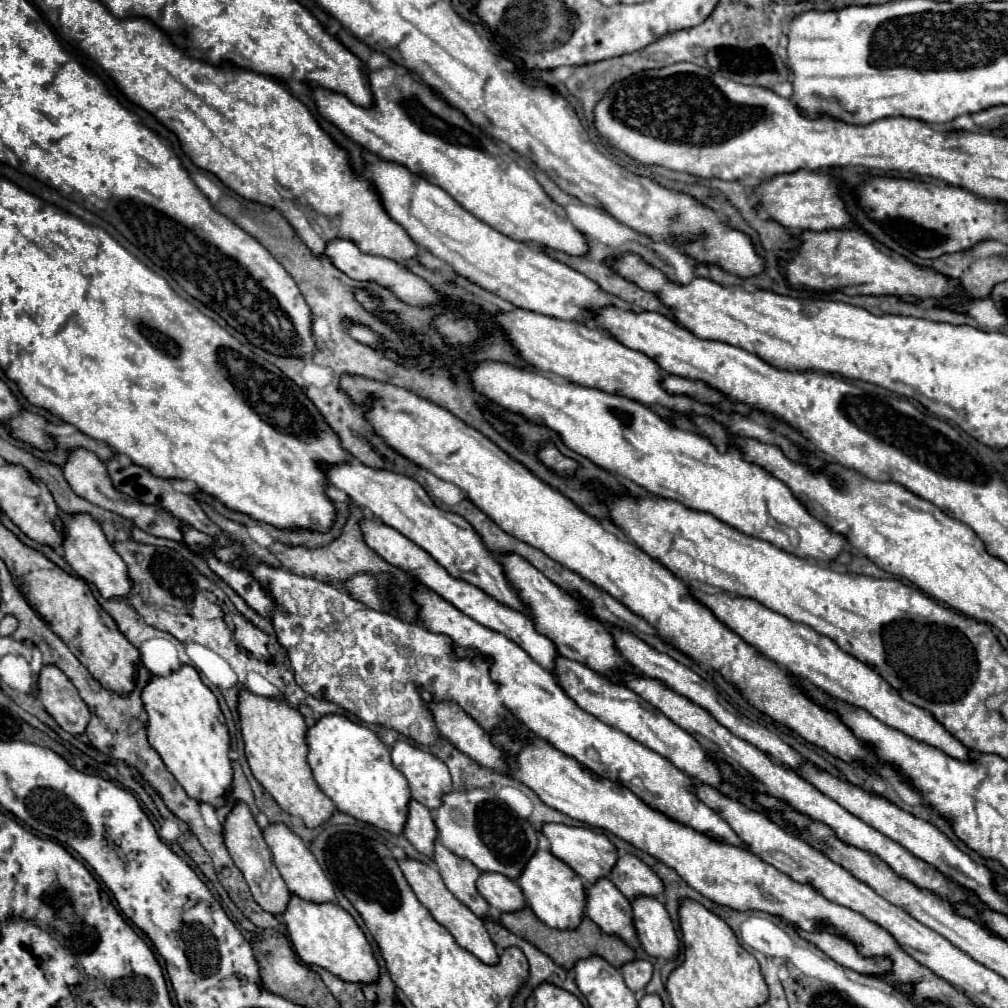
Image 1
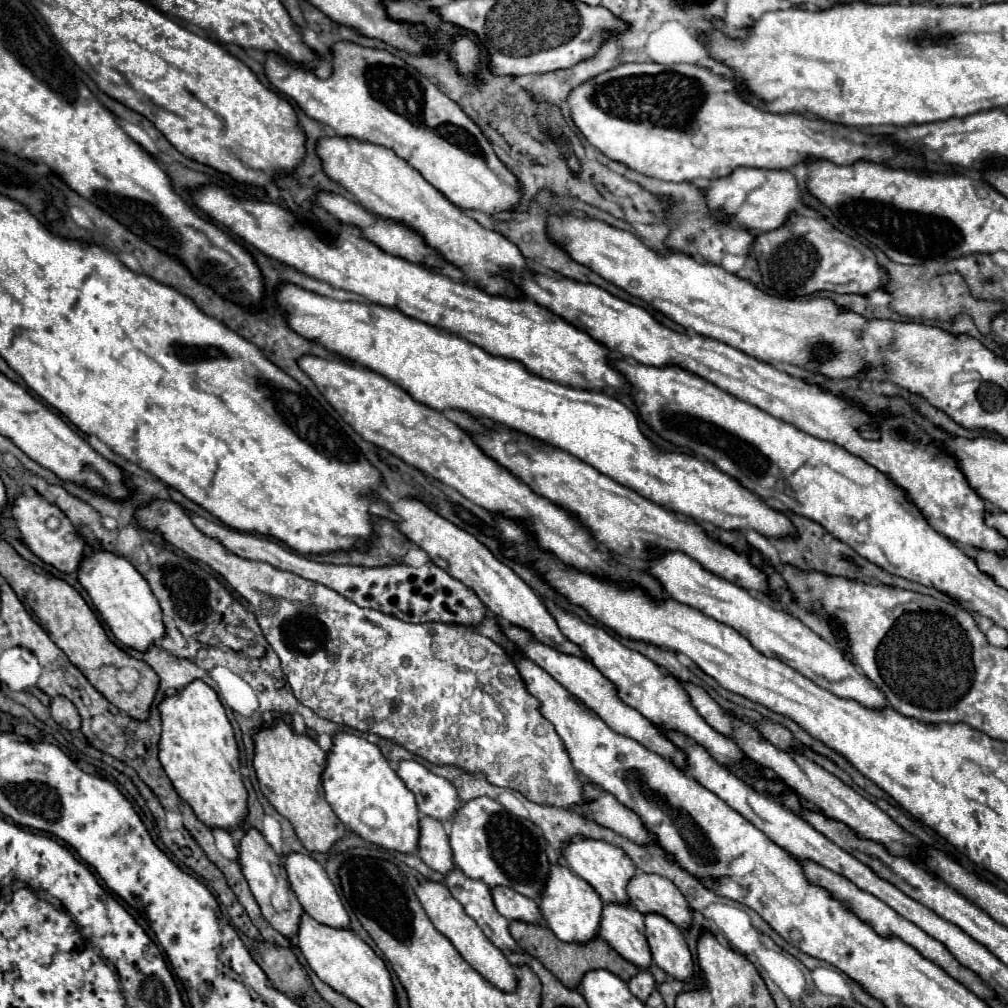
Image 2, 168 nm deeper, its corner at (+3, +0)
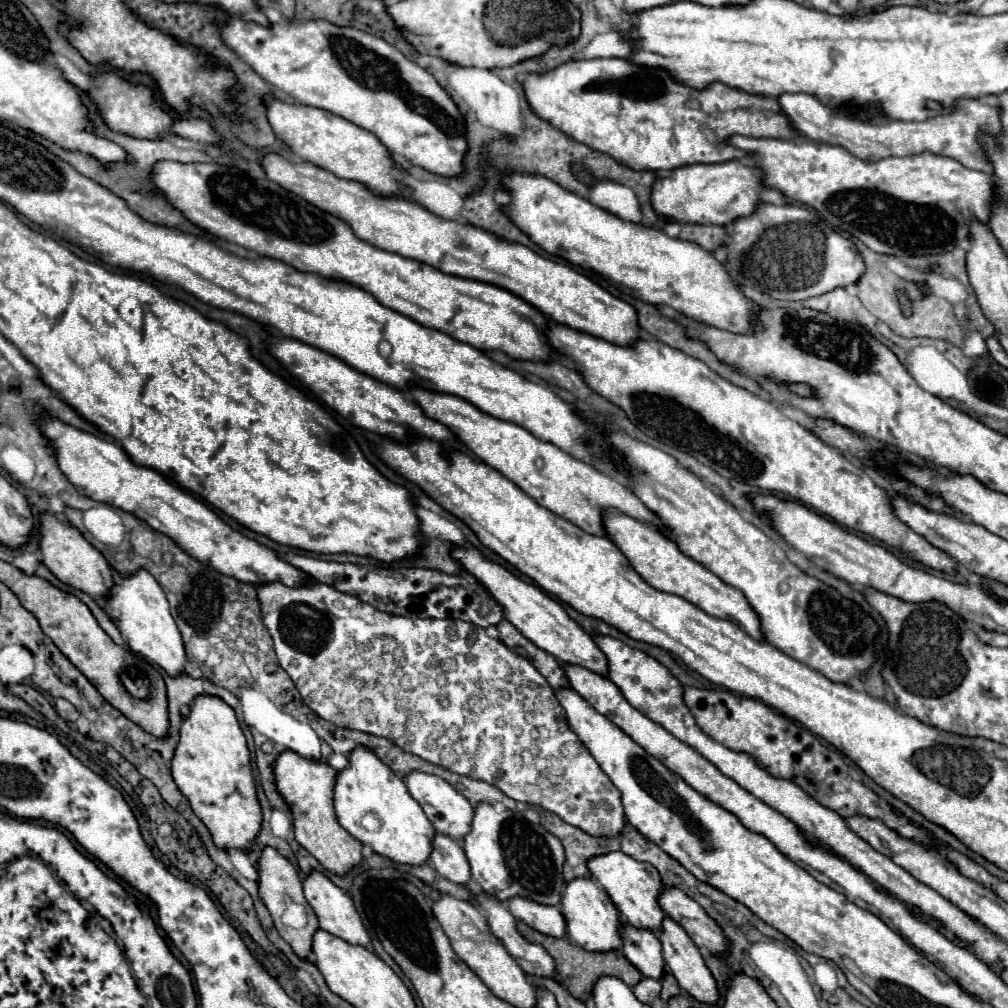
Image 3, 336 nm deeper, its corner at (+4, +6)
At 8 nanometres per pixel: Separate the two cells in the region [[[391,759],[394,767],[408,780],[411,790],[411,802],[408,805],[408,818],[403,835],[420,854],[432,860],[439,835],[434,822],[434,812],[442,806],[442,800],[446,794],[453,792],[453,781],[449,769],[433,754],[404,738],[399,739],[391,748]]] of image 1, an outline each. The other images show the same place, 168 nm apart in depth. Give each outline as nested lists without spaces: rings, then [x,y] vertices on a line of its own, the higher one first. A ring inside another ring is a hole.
[[[404,738],[391,748],[391,759],[408,780],[411,799],[435,812],[446,794],[453,792],[453,781],[447,766],[433,754]]]
[[[411,799],[408,805],[408,818],[403,835],[420,854],[433,859],[435,843],[438,841],[438,828],[434,822],[434,812],[420,802]]]

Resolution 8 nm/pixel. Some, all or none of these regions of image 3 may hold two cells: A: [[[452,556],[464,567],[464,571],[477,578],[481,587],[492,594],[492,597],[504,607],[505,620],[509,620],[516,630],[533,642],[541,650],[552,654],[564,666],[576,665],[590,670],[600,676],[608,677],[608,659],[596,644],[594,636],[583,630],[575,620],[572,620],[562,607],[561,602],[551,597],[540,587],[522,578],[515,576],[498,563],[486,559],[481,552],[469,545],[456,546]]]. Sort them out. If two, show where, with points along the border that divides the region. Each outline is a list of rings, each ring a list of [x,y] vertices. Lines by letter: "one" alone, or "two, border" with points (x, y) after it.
A: one

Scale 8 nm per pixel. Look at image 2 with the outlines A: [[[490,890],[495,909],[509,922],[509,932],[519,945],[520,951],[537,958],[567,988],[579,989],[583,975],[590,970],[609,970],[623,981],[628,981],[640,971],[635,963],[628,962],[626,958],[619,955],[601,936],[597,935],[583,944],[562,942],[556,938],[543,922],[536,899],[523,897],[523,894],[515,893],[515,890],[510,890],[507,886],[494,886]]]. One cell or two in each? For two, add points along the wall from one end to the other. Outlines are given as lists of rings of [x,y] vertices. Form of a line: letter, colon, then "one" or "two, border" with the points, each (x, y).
A: two, border (509, 922), (513, 919), (542, 922)

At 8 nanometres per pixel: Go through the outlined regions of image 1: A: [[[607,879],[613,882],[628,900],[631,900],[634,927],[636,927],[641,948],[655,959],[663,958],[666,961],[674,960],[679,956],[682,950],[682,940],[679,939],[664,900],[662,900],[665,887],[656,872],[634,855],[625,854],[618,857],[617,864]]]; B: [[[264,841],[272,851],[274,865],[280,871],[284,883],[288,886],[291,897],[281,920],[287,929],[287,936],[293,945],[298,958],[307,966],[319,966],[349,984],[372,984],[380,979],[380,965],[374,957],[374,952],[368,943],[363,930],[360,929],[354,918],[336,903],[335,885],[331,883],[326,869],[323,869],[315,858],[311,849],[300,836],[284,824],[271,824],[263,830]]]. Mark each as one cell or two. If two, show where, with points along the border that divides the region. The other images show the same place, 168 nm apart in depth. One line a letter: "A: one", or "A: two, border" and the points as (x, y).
A: two, border (661, 898), (650, 895), (638, 895), (631, 900)
B: two, border (291, 895), (297, 895), (314, 903), (335, 903)

